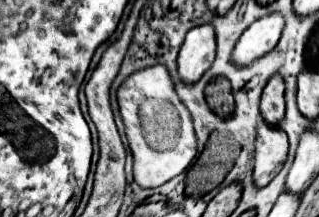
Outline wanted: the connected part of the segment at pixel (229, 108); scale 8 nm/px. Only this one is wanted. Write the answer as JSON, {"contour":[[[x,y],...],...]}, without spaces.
{"contour":[[[215,78],[207,88],[205,88],[205,100],[209,108],[219,116],[219,118],[229,118],[235,112],[233,104],[233,94],[231,94],[231,84],[229,80]]]}

